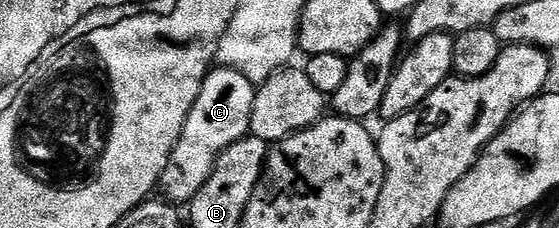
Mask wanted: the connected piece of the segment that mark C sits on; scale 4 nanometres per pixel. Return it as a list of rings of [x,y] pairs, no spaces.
[[[215,67],[208,72],[201,95],[197,95],[197,103],[193,103],[193,111],[189,111],[189,119],[185,119],[183,133],[171,153],[171,163],[163,172],[161,193],[163,189],[162,196],[168,202],[179,207],[191,202],[197,191],[205,187],[221,154],[250,134],[256,88],[241,71]]]

